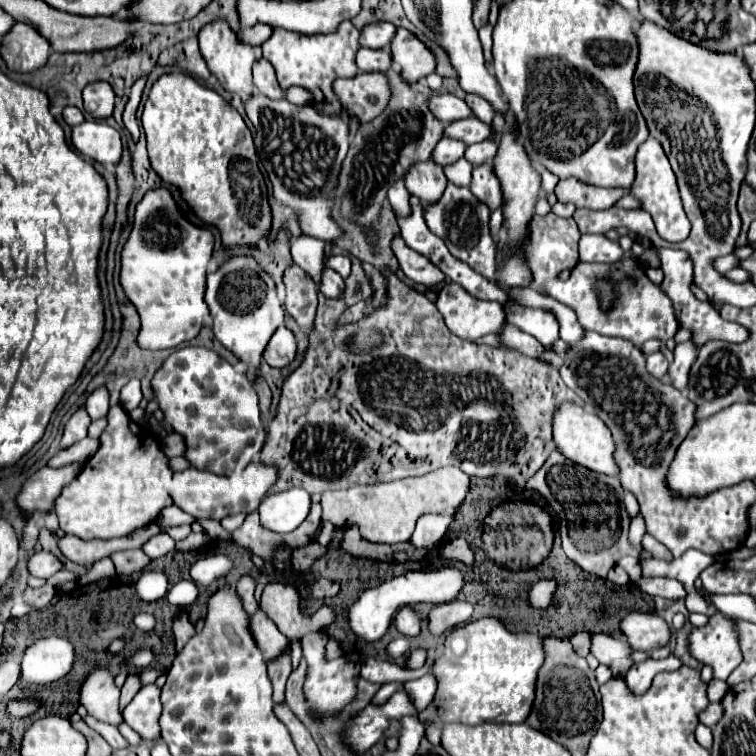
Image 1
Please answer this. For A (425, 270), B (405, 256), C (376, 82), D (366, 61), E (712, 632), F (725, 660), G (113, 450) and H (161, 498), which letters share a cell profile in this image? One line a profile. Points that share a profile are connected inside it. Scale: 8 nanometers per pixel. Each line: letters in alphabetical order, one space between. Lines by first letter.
A B
C
D
E F
G H

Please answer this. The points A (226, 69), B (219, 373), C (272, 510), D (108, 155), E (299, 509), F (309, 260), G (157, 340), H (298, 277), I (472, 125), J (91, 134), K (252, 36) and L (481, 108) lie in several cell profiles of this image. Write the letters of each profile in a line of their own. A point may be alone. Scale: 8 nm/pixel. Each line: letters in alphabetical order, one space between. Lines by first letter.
A
B
C E
D J
F
G
H
I
K
L

